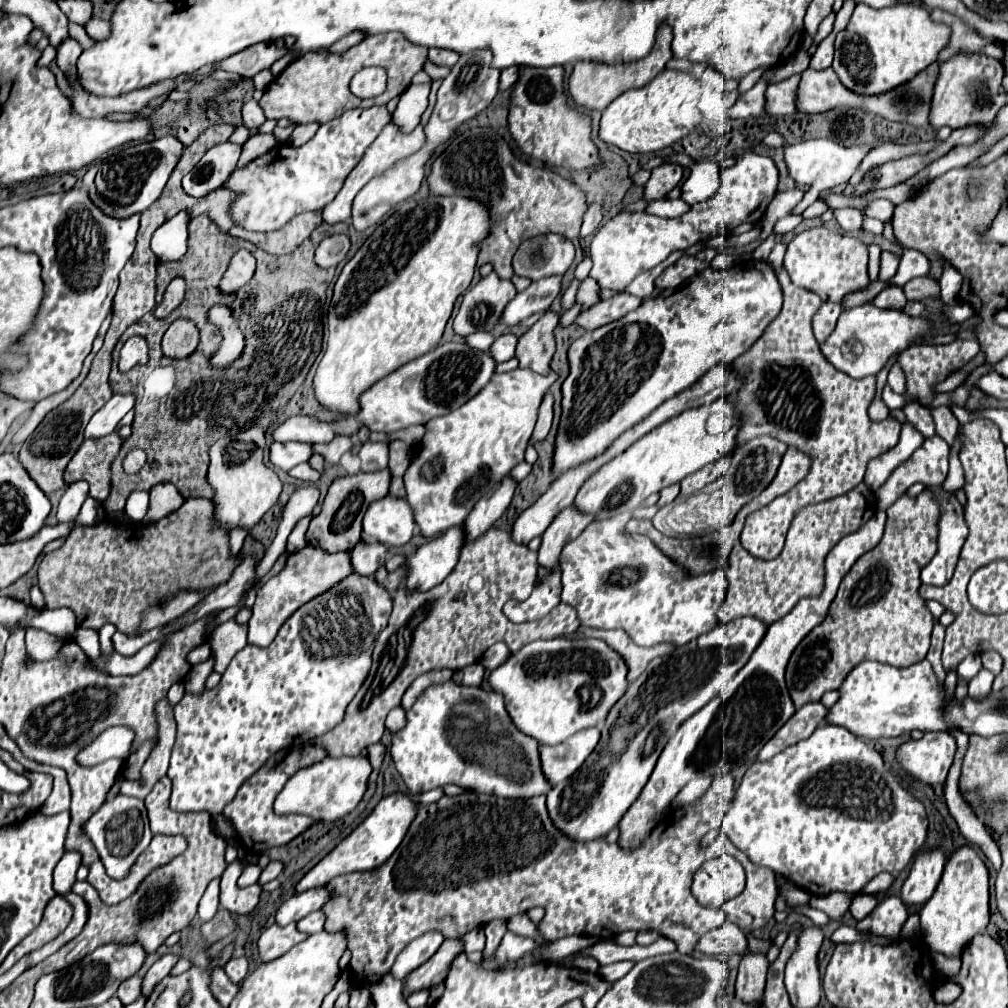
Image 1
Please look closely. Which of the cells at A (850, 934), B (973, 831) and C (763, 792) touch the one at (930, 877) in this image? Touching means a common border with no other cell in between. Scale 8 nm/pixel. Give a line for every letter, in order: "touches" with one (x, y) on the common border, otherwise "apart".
A: apart
B: apart
C: touches (916, 854)

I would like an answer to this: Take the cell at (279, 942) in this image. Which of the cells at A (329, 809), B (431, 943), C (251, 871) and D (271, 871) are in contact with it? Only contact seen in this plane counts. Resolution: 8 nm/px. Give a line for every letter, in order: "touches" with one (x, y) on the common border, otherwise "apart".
A: apart
B: apart
C: apart
D: apart

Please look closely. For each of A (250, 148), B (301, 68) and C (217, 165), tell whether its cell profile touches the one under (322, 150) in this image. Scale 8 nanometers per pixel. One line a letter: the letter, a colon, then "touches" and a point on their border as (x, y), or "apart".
A: touches (258, 157)
B: touches (353, 108)
C: touches (229, 175)

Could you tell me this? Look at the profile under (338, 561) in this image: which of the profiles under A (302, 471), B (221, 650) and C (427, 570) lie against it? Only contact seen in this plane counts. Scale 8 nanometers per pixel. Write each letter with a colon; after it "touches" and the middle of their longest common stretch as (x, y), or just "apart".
A: apart
B: touches (247, 634)
C: apart

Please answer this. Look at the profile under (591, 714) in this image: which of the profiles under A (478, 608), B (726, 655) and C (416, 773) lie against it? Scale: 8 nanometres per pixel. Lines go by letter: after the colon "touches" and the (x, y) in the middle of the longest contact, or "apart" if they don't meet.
A: touches (539, 639)
B: touches (614, 705)
C: touches (512, 720)

